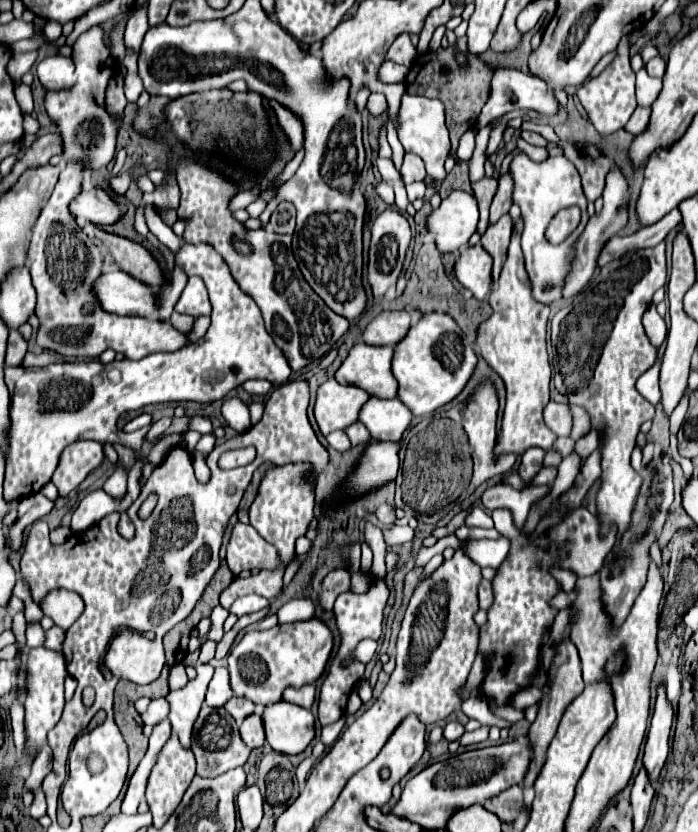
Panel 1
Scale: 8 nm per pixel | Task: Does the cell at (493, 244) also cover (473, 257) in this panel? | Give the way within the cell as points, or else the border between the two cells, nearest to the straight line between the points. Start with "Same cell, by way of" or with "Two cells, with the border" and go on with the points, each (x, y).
Two cells, with the border (480, 243), (481, 247), (484, 247), (484, 250), (488, 252), (488, 254), (493, 258), (492, 278), (493, 283), (495, 284)

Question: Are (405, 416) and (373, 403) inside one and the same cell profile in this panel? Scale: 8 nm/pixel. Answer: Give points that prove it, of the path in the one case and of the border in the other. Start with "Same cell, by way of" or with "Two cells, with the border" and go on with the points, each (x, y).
Same cell, by way of (388, 421)

